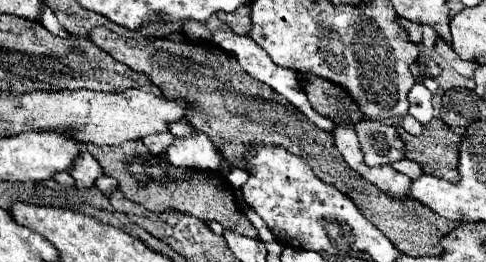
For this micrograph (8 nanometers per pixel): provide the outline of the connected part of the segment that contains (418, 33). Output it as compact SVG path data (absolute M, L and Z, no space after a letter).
M400 19L400 25L408 31L410 41L414 41L414 43L420 43L420 41L422 41L422 29L420 29L418 23L412 23L412 21L406 21L406 19Z

